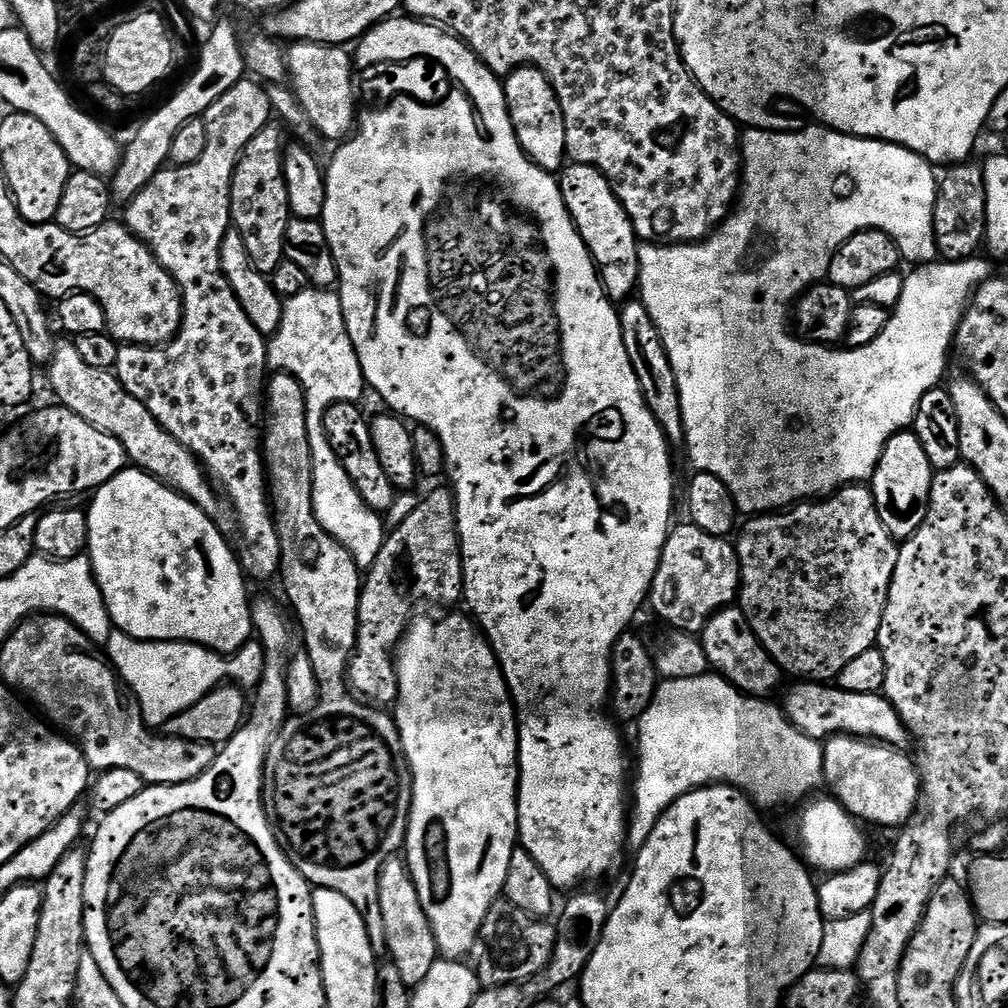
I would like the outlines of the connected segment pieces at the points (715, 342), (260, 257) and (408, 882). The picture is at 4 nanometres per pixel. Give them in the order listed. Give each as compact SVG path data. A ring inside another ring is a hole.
M805 126L795 132L766 132L763 128L748 128L739 141L742 157L742 198L737 199L734 211L728 219L713 231L707 240L694 244L640 244L640 282L638 299L650 310L654 326L658 326L670 366L674 366L674 378L678 378L678 390L682 402L682 422L684 423L684 444L688 456L692 459L696 472L714 474L726 482L726 490L734 498L737 509L748 514L772 514L777 510L787 509L797 502L808 502L813 498L824 498L850 484L864 484L871 481L876 473L882 450L894 434L911 429L916 423L916 411L924 395L931 388L937 387L943 380L956 332L960 326L965 310L971 303L976 289L987 281L992 274L988 261L982 256L968 257L965 260L937 260L936 235L934 234L934 206L936 205L936 186L938 176L933 165L929 164L916 152L904 148L901 144L887 144L885 140L865 140L863 136L846 136L843 132L833 132L823 126ZM875 230L884 232L899 243L901 257L912 264L924 264L904 276L902 295L889 315L886 329L861 348L848 348L836 352L835 347L814 344L803 338L788 333L790 317L794 305L806 288L821 283L828 275L832 255L854 234ZM759 236L765 236L772 249L761 264L748 268L748 247Z
M270 122L258 130L258 134L246 142L246 150L242 150L238 166L232 175L231 227L242 234L242 242L246 242L246 254L250 254L252 265L265 274L271 274L278 262L285 259L284 243L290 213L284 177L286 139L284 140L283 130L285 132L276 122Z
M393 858L387 860L382 866L378 878L378 906L382 906L382 923L386 926L387 959L394 966L398 966L398 971L402 974L402 982L406 982L408 989L415 990L420 987L422 978L430 974L430 966L434 966L438 958L438 949L430 922L422 910L422 902L418 902L418 890L414 886L412 876L408 873L407 863L403 859Z

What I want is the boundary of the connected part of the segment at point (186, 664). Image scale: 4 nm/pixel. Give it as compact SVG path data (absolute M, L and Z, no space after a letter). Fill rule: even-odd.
M114 630L108 639L106 651L107 659L127 691L140 703L144 723L149 726L167 725L182 710L194 706L206 693L213 692L225 682L235 682L244 690L255 689L264 669L264 648L259 642L249 642L234 653L221 654L201 644L134 640L125 632Z

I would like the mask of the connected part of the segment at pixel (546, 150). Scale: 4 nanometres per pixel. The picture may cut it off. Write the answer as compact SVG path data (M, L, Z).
M531 66L518 68L508 73L503 86L510 122L522 150L542 170L559 173L565 167L568 154L566 122L558 94L554 94L554 86L550 86L548 76Z

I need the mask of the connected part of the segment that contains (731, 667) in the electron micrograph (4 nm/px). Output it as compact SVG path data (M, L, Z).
M740 607L724 608L710 617L702 633L702 643L709 665L745 696L768 698L779 686L782 669L774 662L771 654L760 645Z

